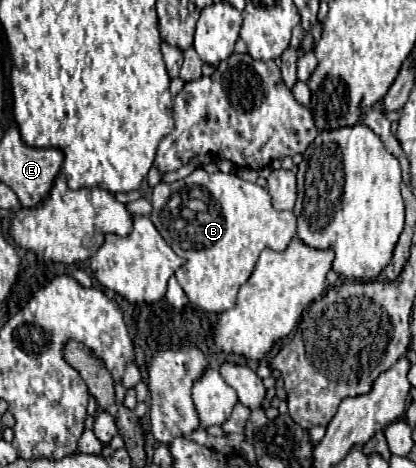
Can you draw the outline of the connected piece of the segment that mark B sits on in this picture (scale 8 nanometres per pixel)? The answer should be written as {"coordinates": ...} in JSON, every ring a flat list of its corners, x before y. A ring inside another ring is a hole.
{"coordinates":[[202,168,172,184,156,184,150,218,172,250,186,254,186,264,174,276,188,300,206,312,230,310,236,304,238,288,250,278,260,252,264,248,284,250,296,234,296,216,276,210,266,188,236,174,208,174],[192,198,202,200,206,210,194,212,186,208,184,202]]}

